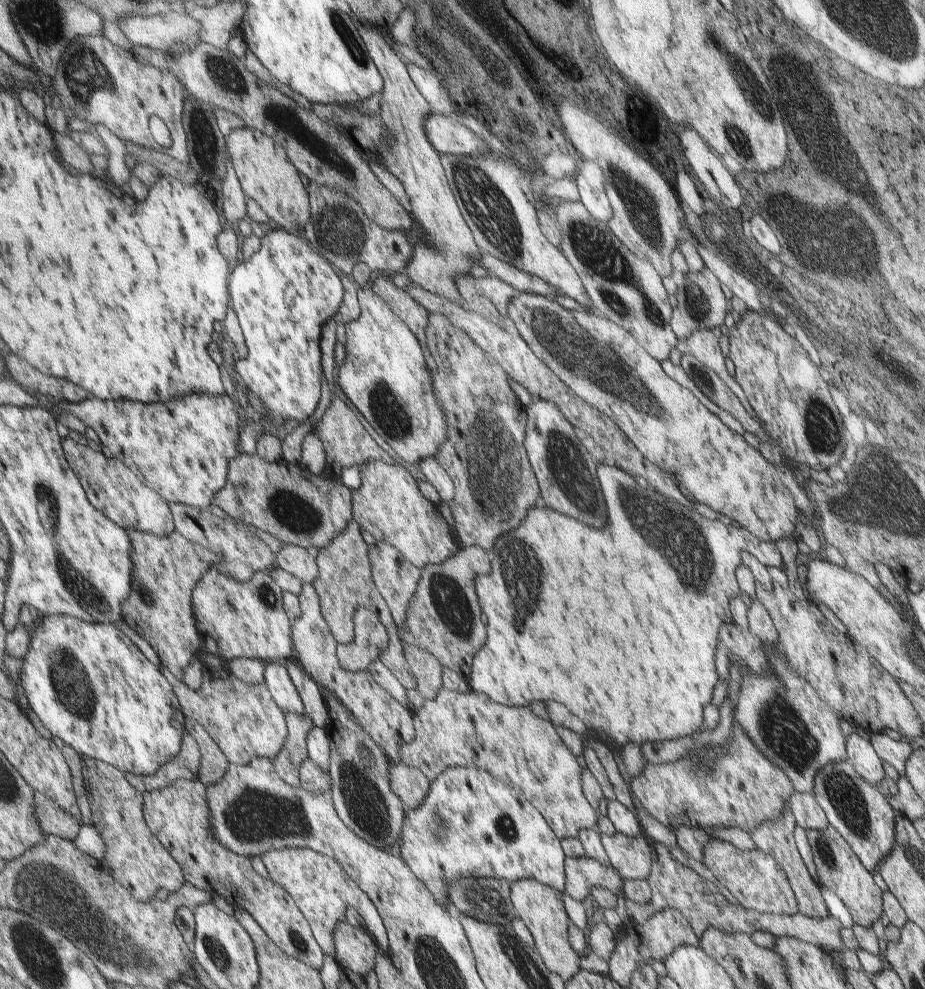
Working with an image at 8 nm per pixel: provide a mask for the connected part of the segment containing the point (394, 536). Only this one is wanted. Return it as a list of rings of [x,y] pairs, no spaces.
[[[368,460],[368,464],[360,468],[360,478],[360,490],[354,490],[355,519],[378,542],[387,542],[399,549],[418,568],[444,564],[458,552],[446,518],[442,518],[434,504],[420,494],[416,480],[406,467]]]

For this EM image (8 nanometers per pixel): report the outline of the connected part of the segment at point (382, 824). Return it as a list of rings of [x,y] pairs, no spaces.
[[[323,690],[326,698],[330,720],[334,722],[330,728],[332,737],[332,774],[331,799],[335,801],[340,816],[348,823],[362,840],[376,848],[384,849],[396,842],[402,832],[402,801],[393,788],[390,788],[390,766],[388,758],[380,750],[380,744],[372,740],[371,733],[365,729],[354,712],[332,692]]]

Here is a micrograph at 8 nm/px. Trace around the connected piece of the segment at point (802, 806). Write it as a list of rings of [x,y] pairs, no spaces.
[[[796,791],[796,796],[790,803],[790,809],[795,818],[795,824],[802,830],[828,830],[827,816],[818,806],[813,792]]]

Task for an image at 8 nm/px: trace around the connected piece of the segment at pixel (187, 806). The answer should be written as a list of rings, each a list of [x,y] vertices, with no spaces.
[[[178,780],[170,788],[145,794],[145,815],[152,832],[156,832],[161,844],[174,856],[187,882],[196,884],[196,888],[202,888],[212,896],[228,900],[235,910],[250,912],[282,950],[298,960],[305,960],[316,970],[324,968],[327,963],[324,948],[320,949],[315,930],[310,927],[294,896],[271,877],[264,878],[258,874],[250,857],[224,846],[220,836],[216,836],[208,787],[202,781]]]

